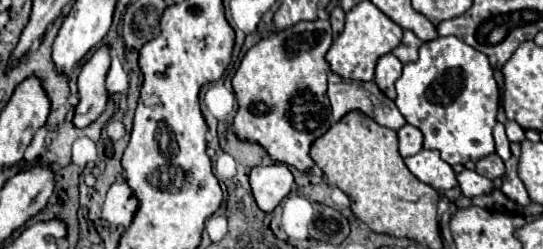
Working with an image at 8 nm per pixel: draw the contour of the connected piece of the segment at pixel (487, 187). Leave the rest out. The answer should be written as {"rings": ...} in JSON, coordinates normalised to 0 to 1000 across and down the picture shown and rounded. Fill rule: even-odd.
{"rings":[[[855,683],[843,699],[843,739],[851,755],[851,779],[862,787],[862,795],[873,795],[873,787],[891,787],[891,779],[902,779],[910,763],[906,747],[906,723],[895,715],[895,707],[884,707],[880,691],[873,683]]]}

